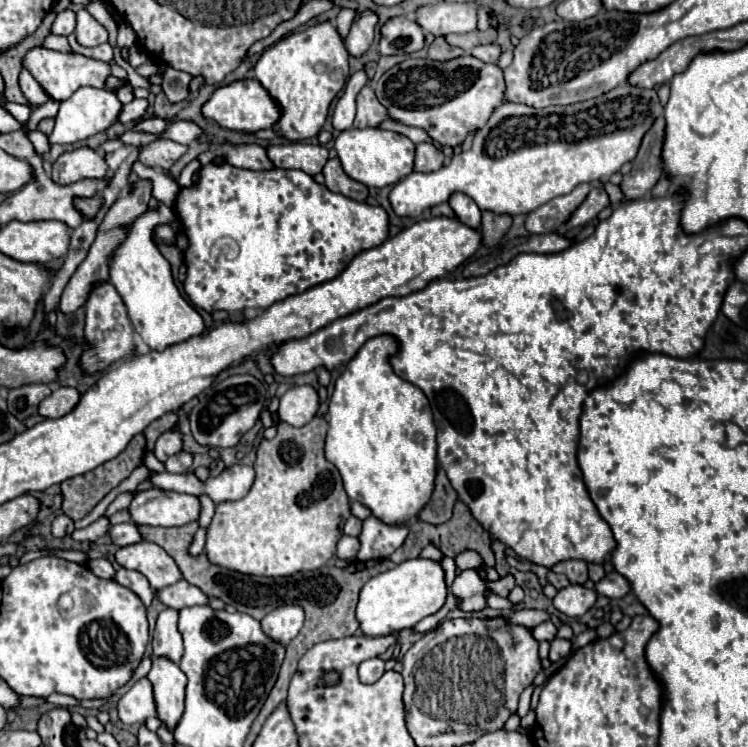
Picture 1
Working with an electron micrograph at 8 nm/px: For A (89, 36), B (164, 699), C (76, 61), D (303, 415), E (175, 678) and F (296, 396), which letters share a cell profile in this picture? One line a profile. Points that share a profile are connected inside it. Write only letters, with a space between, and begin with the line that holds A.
A
B E
C
D F

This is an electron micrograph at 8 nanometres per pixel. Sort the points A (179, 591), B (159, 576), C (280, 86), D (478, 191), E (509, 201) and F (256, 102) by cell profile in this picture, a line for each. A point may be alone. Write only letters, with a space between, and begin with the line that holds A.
A
B
C
D E
F

